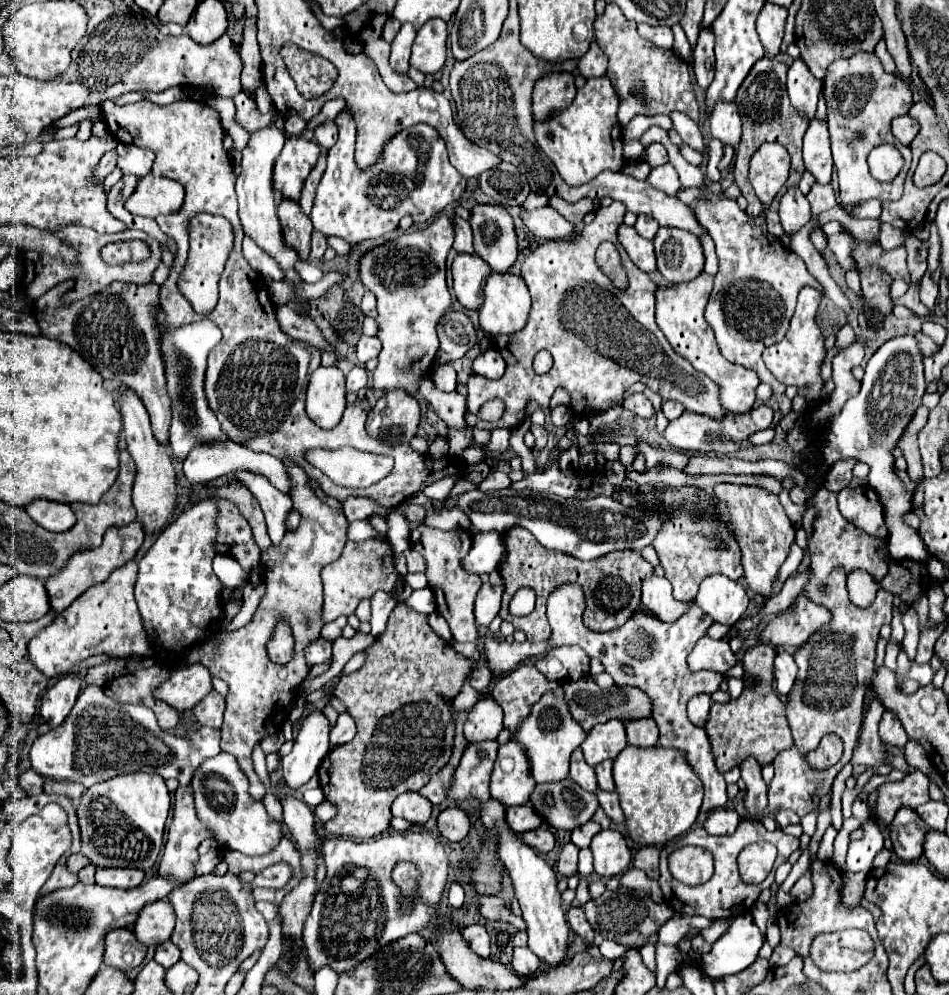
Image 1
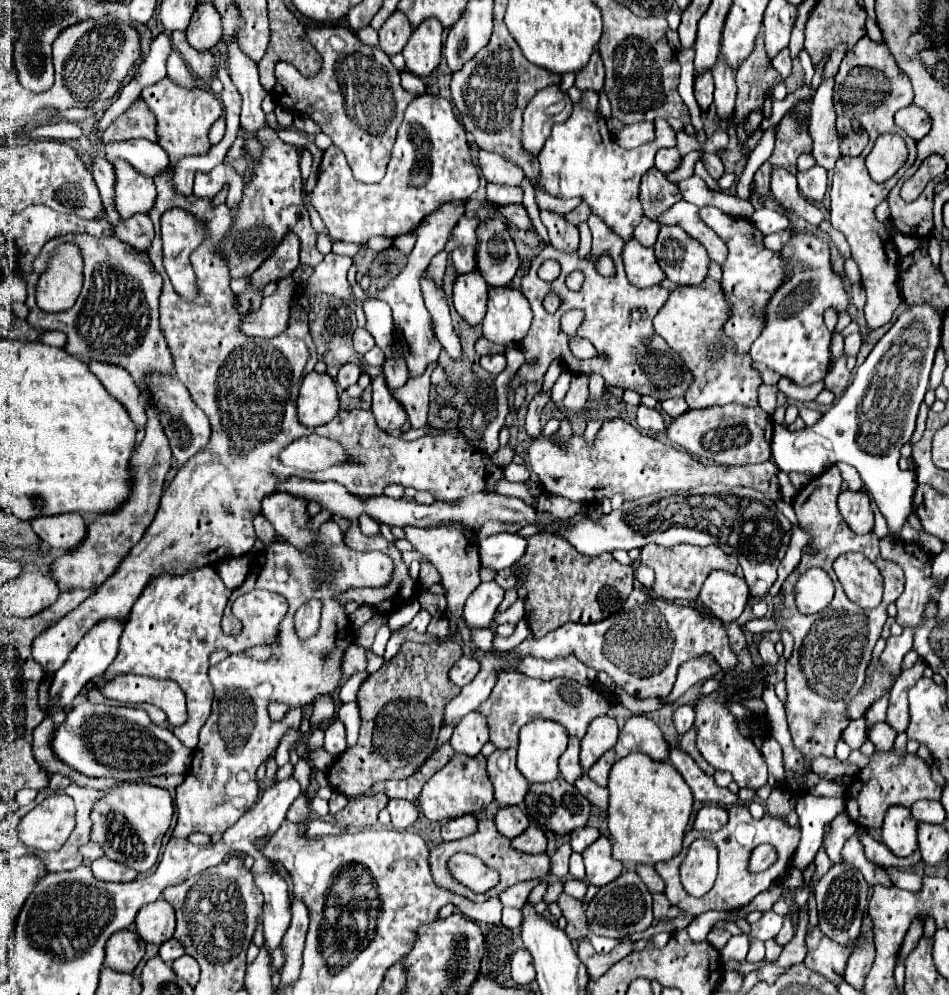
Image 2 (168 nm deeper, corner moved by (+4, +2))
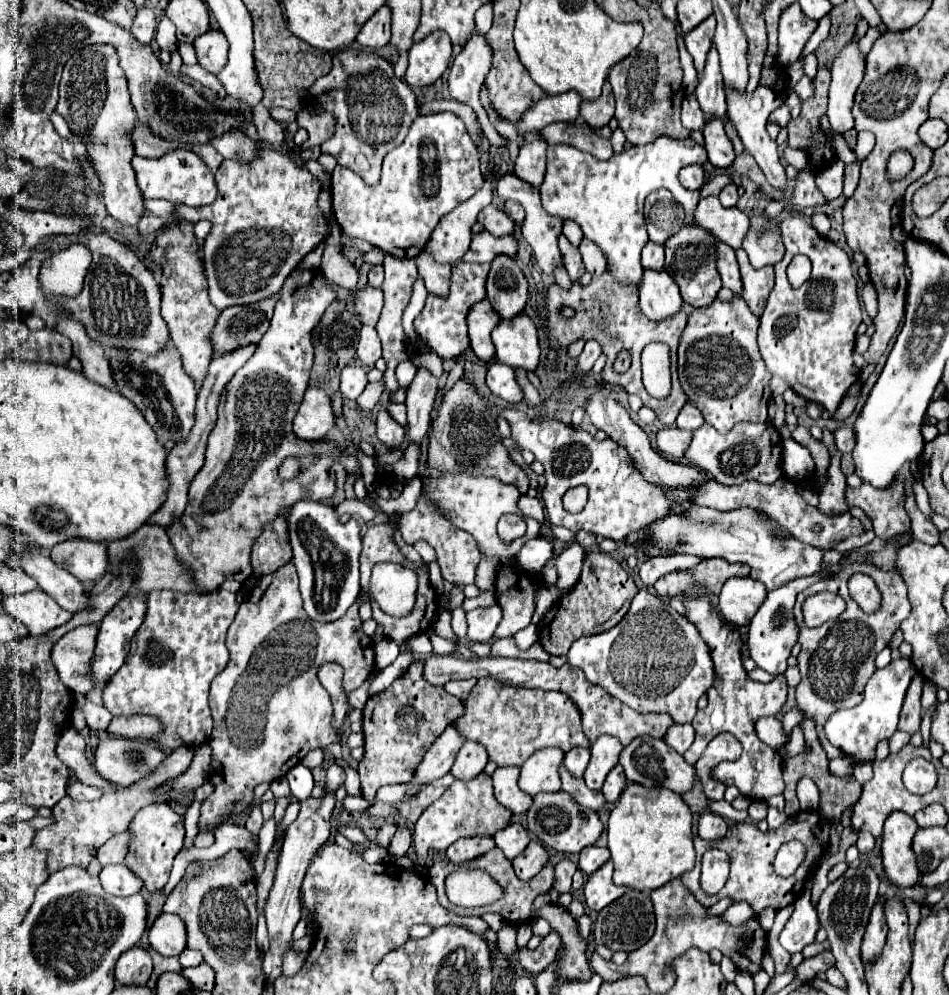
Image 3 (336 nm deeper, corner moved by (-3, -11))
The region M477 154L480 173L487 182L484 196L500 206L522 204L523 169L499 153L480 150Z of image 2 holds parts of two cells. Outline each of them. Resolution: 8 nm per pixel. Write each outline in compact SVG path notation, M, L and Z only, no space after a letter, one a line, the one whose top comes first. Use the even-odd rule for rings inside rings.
M480 150L477 154L480 173L486 178L487 183L522 188L522 182L525 179L522 168L501 157L499 153Z
M487 183L483 194L489 201L493 201L493 203L500 206L522 204L523 202L523 190L521 187Z

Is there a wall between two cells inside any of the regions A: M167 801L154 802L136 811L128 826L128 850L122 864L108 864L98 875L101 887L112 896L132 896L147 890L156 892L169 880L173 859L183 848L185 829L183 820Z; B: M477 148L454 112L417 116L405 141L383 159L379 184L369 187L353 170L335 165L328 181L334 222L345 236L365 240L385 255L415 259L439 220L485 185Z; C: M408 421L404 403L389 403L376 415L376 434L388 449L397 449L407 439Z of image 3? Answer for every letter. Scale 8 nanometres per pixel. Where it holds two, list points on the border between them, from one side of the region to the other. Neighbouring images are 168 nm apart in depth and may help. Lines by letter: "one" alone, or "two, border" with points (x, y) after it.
A: two, border (124, 862), (141, 880), (144, 889)
B: one
C: two, border (386, 408), (395, 419), (406, 429)

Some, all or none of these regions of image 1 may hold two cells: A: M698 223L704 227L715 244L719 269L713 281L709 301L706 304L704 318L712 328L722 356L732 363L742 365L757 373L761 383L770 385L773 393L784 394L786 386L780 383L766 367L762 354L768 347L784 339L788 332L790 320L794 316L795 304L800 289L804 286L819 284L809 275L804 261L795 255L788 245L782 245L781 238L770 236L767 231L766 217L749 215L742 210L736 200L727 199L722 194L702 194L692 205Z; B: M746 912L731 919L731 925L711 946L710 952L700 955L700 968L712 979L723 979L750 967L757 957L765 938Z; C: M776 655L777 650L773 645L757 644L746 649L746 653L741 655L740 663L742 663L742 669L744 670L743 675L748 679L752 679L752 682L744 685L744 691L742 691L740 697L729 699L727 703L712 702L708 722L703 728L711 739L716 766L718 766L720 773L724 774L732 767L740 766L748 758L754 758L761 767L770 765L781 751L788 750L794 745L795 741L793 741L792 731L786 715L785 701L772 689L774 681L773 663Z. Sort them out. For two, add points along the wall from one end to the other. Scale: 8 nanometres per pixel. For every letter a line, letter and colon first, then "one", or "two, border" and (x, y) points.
A: one
B: one
C: one

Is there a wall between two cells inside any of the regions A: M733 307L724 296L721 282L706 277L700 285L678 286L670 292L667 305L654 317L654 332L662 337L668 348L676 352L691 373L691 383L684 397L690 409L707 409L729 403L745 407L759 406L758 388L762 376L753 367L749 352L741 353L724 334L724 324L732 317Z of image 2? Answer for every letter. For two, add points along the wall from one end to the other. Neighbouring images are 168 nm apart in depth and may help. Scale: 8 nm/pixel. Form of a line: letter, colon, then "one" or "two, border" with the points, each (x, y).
A: one

